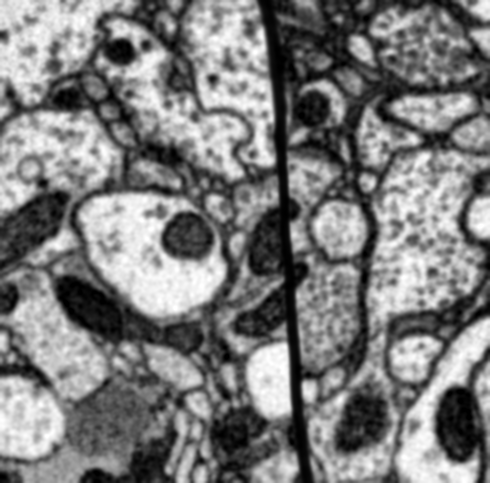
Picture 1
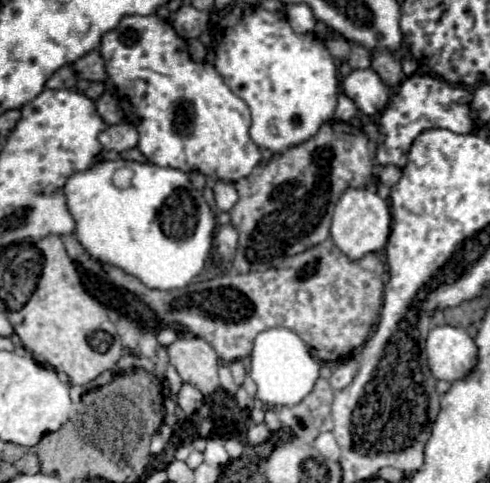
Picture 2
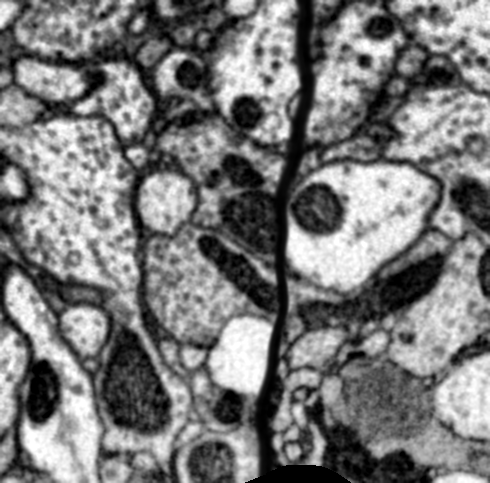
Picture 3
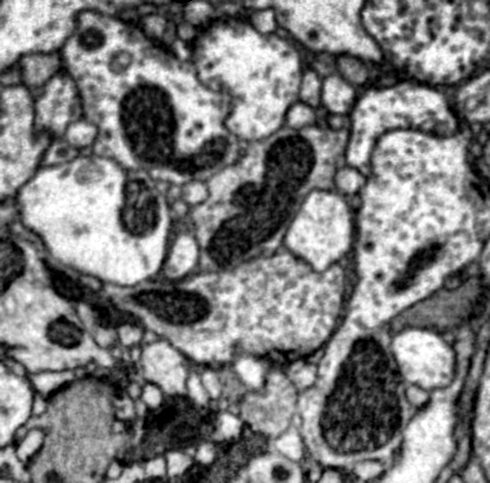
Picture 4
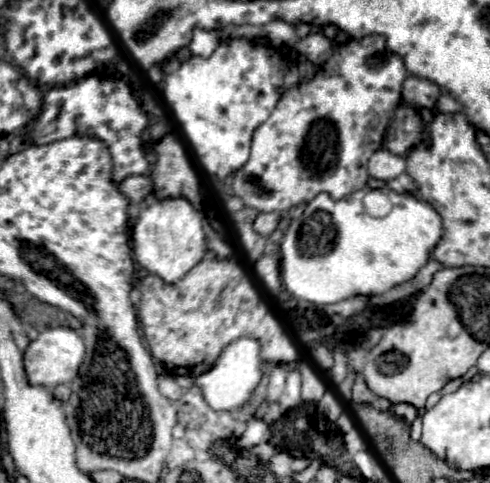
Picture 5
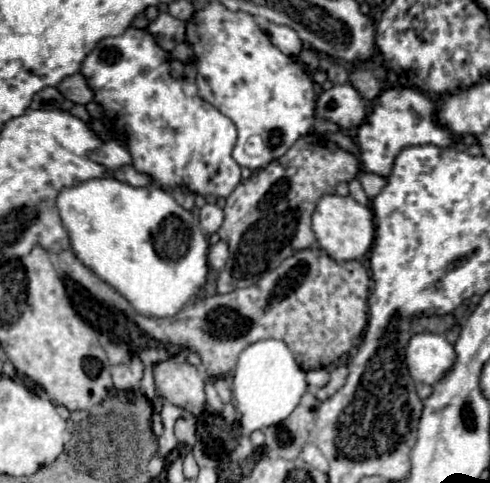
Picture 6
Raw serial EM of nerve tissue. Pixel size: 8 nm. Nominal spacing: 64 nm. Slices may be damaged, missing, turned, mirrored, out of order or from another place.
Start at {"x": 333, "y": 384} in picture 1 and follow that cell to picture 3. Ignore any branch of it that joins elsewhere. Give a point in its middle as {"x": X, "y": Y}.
{"x": 168, "y": 348}

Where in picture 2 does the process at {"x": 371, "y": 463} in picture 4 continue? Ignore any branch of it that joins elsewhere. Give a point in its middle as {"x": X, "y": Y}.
{"x": 393, "y": 476}

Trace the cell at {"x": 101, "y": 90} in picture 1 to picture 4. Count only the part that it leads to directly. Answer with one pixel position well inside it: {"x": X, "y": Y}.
{"x": 38, "y": 69}

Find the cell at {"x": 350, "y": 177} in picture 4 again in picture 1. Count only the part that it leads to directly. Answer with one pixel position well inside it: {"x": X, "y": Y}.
{"x": 368, "y": 182}

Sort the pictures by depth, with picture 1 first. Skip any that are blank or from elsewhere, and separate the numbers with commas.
1, 3, 6, 2, 5, 4

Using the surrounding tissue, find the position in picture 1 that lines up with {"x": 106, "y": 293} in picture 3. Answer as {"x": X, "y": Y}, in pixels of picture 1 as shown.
{"x": 397, "y": 323}

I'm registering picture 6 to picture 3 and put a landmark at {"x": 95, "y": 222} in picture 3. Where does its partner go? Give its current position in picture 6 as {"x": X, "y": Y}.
{"x": 416, "y": 253}

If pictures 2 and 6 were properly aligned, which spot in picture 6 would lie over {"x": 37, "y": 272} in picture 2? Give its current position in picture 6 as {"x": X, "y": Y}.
{"x": 27, "y": 288}

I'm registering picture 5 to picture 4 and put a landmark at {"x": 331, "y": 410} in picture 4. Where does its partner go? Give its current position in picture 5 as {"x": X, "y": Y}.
{"x": 141, "y": 418}

